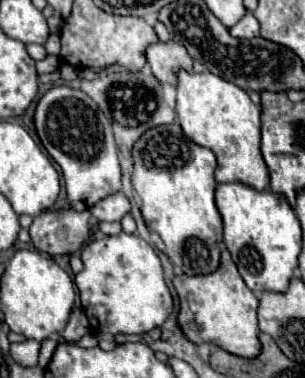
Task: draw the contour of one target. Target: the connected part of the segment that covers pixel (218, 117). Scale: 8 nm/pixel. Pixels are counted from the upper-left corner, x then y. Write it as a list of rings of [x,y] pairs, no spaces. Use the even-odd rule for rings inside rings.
[[[180,69],[176,115],[186,137],[216,155],[218,183],[240,181],[258,191],[268,187],[268,167],[260,153],[260,107],[250,101],[244,89],[210,71],[188,73]]]

